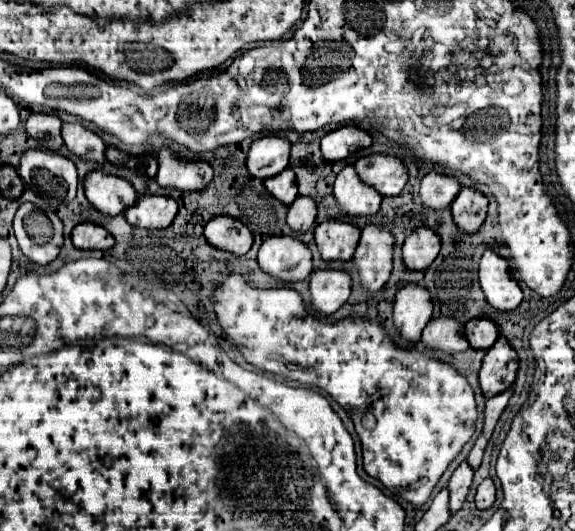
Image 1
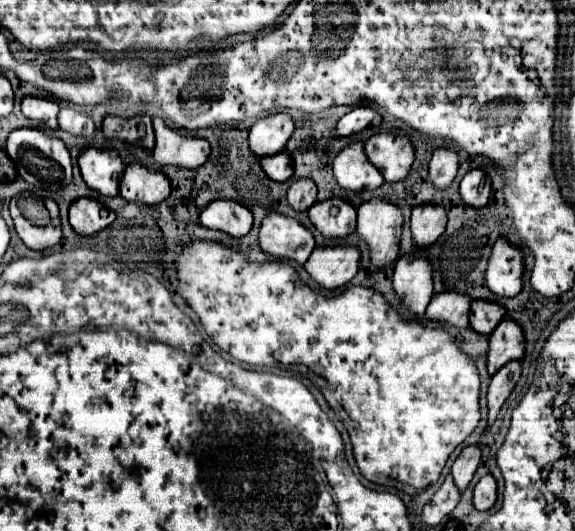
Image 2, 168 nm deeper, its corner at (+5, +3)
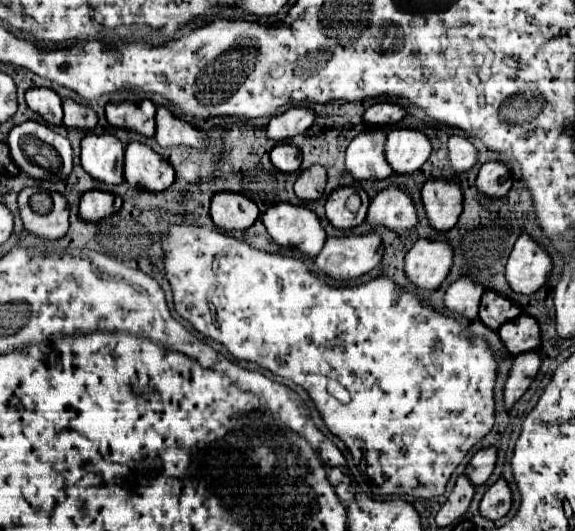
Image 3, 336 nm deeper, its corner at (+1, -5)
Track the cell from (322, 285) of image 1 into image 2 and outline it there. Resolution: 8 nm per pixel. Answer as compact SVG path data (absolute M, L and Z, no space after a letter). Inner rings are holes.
M316 247L304 263L310 277L326 289L336 289L348 283L360 265L360 249L346 247Z

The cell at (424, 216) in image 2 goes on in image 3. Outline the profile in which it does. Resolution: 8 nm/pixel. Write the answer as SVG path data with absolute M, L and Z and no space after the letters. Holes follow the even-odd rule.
M428 181L422 187L422 203L434 231L450 231L462 213L462 191L454 183Z

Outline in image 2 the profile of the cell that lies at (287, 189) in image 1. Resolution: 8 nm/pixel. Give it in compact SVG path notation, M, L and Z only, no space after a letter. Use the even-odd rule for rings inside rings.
M286 151L276 153L274 157L264 157L260 163L262 163L262 169L266 171L266 175L274 181L288 181L294 173L290 155Z

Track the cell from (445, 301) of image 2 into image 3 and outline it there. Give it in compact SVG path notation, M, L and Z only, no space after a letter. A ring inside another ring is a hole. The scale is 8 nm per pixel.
M458 279L444 293L444 307L448 311L454 311L454 313L472 321L472 319L478 317L478 307L480 307L482 293L484 293L484 289L476 281Z

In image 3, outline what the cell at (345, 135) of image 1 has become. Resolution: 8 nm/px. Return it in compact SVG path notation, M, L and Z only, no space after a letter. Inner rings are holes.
M376 103L364 113L368 125L394 125L404 117L404 111L392 103Z

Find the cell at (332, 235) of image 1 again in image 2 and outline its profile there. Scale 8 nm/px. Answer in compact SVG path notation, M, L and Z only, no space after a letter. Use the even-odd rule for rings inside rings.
M340 197L316 201L308 209L308 215L324 237L346 237L356 229L356 209Z

